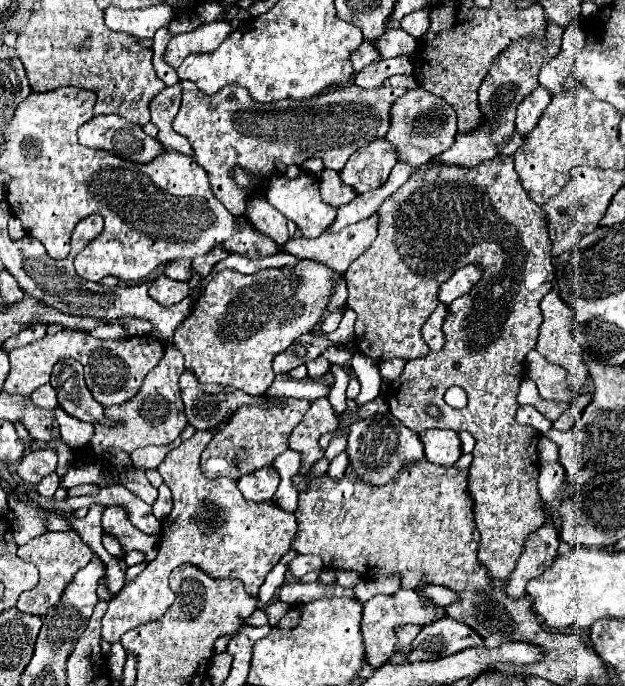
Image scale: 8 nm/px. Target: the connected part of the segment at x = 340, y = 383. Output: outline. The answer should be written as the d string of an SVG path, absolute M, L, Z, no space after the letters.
M331 365L331 372L334 375L334 383L327 398L333 410L342 415L347 409L346 390L349 383L349 375L338 365Z

